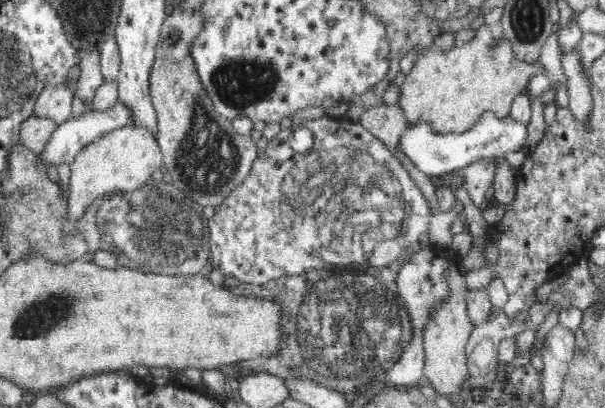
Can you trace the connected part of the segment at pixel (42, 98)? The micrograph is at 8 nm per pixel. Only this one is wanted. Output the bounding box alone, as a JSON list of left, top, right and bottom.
[31,83,75,124]

